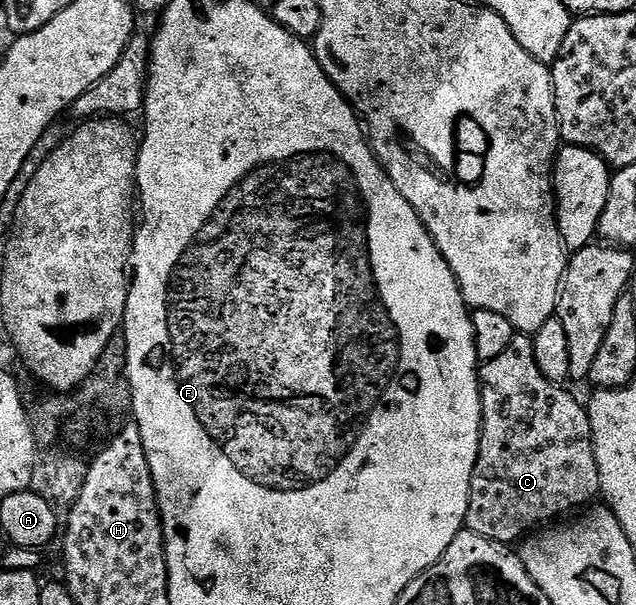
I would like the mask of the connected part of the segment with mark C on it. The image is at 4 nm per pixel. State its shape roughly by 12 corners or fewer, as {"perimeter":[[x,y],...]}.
{"perimeter":[[533,335],[480,368],[465,527],[514,546],[602,491]]}

